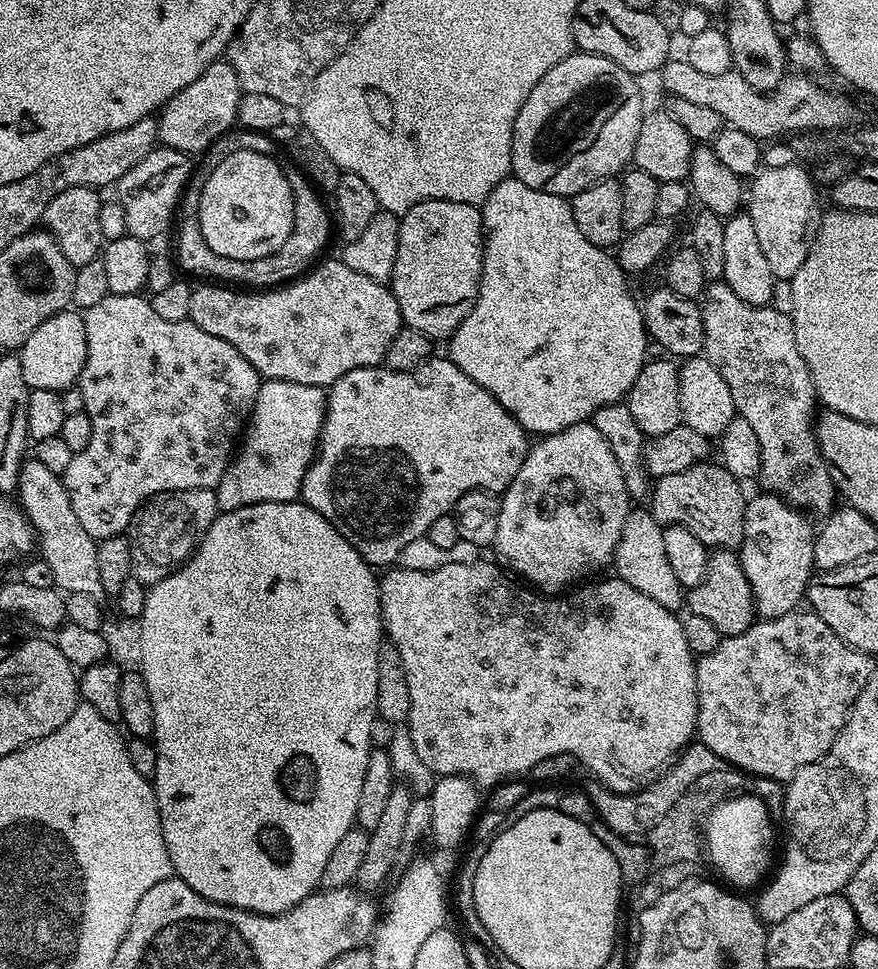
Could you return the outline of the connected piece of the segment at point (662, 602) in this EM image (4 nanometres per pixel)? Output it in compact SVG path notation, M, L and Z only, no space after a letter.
M629 511L620 541L614 557L615 575L621 580L630 582L634 590L642 590L646 598L654 598L658 606L666 606L673 610L679 609L685 603L686 590L678 582L678 577L666 559L666 546L662 543L664 528L652 517L651 511Z

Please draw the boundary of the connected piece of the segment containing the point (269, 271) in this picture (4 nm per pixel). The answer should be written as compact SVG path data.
M229 130L223 136L219 136L202 153L199 157L200 164L198 160L198 163L193 167L192 177L188 179L188 186L184 189L182 208L183 211L184 208L188 211L188 217L181 222L180 229L178 229L179 224L175 229L177 232L174 260L181 273L189 272L189 274L184 273L189 277L200 276L196 278L204 282L227 282L232 286L280 286L299 277L305 269L317 263L318 257L316 255L327 246L328 235L333 235L334 220L326 204L326 209L324 209L324 204L320 201L321 193L317 191L312 181L295 164L288 162L283 165L283 169L286 182L290 182L290 190L294 198L294 226L290 238L286 238L286 242L282 242L282 246L274 254L270 254L266 258L258 258L257 262L252 264L233 263L232 258L222 258L222 254L214 254L214 250L210 250L210 246L206 246L206 238L202 238L200 224L192 214L200 208L202 186L208 175L214 170L214 166L218 166L218 162L222 162L222 158L226 158L238 150L254 150L258 154L275 157L278 152L278 144L271 135L263 132Z

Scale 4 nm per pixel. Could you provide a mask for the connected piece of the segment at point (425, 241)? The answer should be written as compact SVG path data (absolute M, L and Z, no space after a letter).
M427 200L400 216L398 258L390 287L407 327L440 342L451 338L480 296L484 217L475 204Z

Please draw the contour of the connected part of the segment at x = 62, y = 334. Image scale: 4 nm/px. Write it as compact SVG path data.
M65 310L46 318L20 349L18 355L22 362L22 378L29 389L54 390L61 393L73 387L86 366L86 326L83 315L76 310Z

